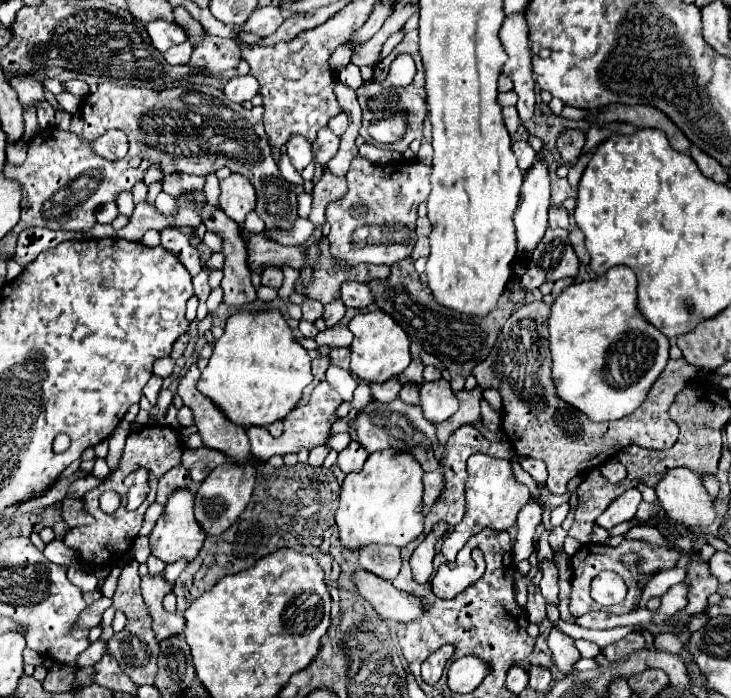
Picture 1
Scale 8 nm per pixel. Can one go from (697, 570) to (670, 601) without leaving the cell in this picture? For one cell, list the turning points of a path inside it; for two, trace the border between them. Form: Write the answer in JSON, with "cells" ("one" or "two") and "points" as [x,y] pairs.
{"cells":"two","points":[[672,617],[675,614],[682,612],[682,609],[685,609],[686,605],[688,605],[690,584],[686,583],[686,581]]}

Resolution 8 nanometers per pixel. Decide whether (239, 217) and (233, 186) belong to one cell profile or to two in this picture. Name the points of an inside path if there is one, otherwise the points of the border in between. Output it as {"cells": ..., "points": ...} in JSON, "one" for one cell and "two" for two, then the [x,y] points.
{"cells":"one","points":[[234,202]]}

